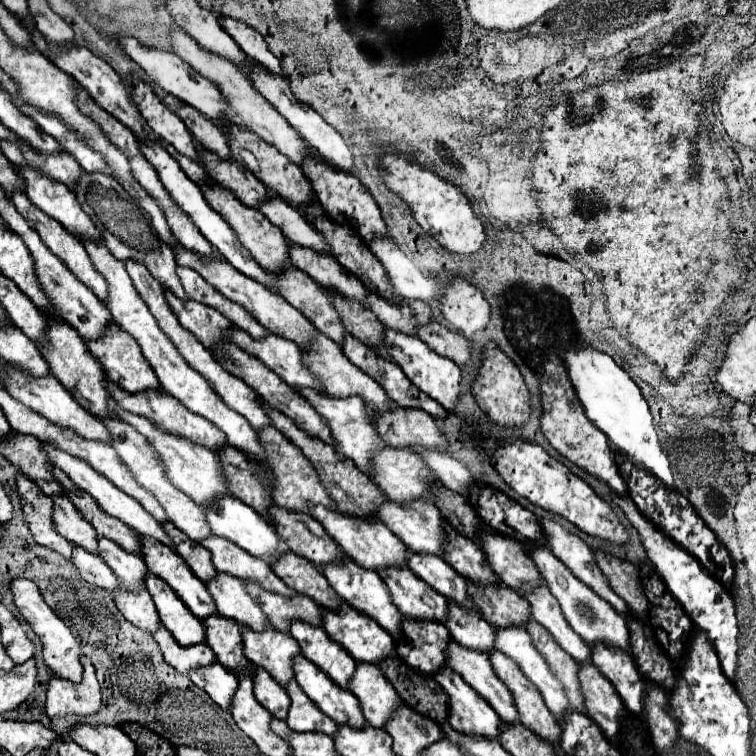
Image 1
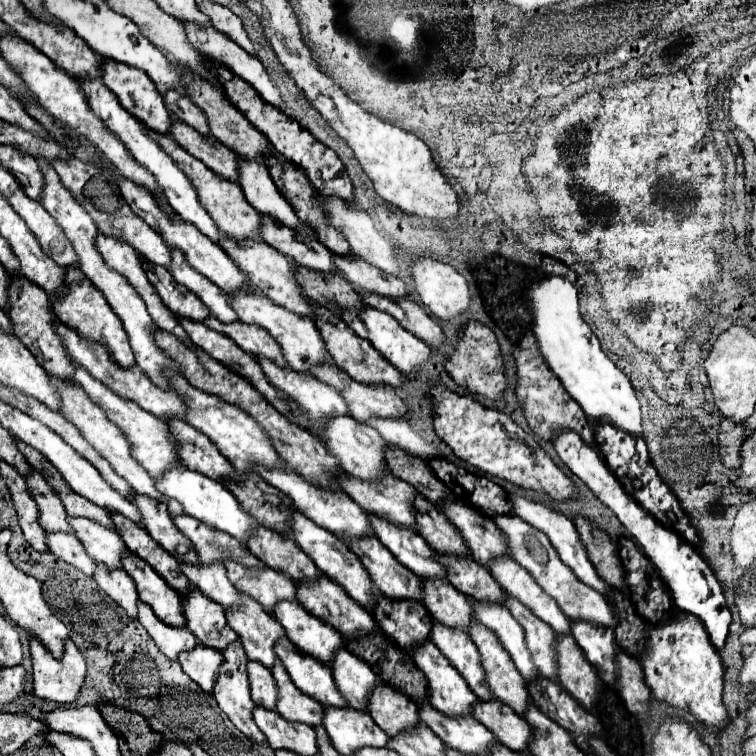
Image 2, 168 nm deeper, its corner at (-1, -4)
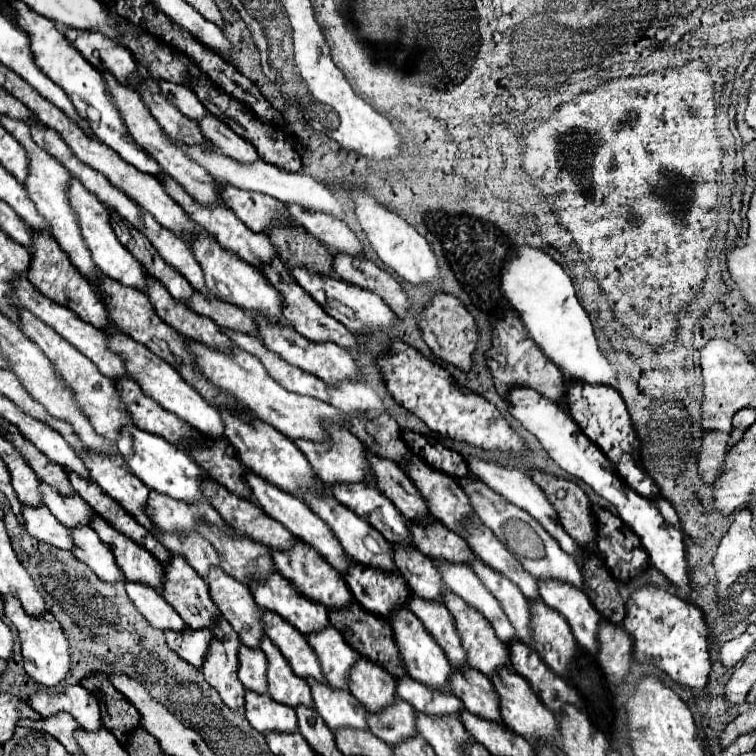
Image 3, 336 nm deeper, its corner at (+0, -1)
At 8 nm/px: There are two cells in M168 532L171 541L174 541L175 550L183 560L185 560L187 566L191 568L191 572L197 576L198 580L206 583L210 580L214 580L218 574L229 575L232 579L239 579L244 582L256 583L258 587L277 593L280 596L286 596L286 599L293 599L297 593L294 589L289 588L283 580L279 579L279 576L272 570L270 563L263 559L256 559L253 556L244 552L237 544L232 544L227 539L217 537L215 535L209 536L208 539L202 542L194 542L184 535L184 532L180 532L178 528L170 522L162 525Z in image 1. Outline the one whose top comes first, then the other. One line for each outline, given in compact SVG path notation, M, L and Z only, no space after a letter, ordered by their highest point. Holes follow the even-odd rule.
M171 521L162 526L168 532L171 541L174 541L177 554L185 560L187 566L191 568L191 572L197 576L197 579L203 583L214 580L219 573L213 566L211 552L203 547L200 542L190 540Z
M215 535L209 536L200 544L211 552L213 566L220 575L229 575L232 579L256 583L264 591L286 596L286 599L293 599L293 596L297 595L294 589L279 579L270 563L248 555L237 544Z

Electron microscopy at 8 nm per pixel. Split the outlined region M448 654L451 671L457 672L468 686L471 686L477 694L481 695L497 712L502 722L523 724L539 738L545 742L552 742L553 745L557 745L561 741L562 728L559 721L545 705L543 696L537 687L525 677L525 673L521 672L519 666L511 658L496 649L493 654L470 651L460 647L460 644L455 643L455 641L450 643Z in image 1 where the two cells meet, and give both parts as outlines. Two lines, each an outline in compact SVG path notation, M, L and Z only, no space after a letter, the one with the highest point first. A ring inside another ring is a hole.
M452 641L448 654L451 671L457 672L468 686L481 695L502 722L520 723L511 691L493 670L488 653L470 651Z
M495 649L493 654L489 654L489 659L497 676L511 691L520 724L545 742L557 745L561 741L561 725L545 705L537 687L525 677L525 673L521 672L511 658L503 655L499 650Z

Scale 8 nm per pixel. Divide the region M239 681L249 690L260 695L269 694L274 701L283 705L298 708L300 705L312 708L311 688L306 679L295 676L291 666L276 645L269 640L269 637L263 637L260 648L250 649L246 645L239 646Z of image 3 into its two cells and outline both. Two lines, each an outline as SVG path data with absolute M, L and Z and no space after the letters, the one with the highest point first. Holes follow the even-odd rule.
M263 637L260 646L268 662L268 694L274 701L283 705L298 708L300 705L312 708L311 688L306 679L295 676L291 666L276 645Z
M239 646L239 681L249 690L260 695L268 694L268 662L260 648Z

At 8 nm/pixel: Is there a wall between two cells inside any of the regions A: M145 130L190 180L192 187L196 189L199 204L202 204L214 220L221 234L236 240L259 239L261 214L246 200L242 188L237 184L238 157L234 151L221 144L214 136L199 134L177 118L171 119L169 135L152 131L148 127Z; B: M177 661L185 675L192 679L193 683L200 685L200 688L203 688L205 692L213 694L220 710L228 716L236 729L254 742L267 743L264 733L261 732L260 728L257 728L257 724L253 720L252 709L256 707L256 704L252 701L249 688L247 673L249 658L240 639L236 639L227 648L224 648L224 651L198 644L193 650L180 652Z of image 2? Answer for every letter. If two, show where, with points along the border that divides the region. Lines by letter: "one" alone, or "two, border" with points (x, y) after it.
A: two, border (170, 134), (185, 151), (199, 159), (215, 173), (236, 182)
B: two, border (222, 651), (223, 659), (214, 676), (213, 693)

